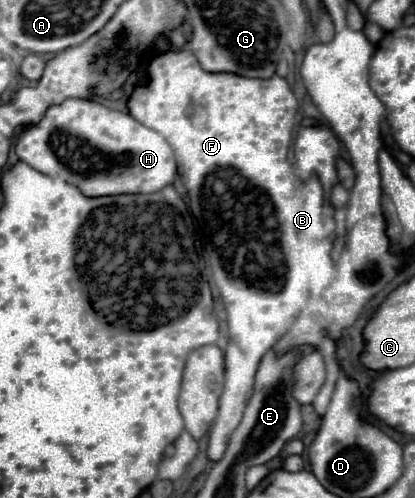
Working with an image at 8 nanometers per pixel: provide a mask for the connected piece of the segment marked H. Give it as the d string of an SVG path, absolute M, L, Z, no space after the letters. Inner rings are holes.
M78 98L52 106L38 126L22 132L16 142L16 154L22 162L48 176L58 174L60 162L60 176L92 198L152 194L172 184L176 176L174 152L158 132L146 128L130 114Z

